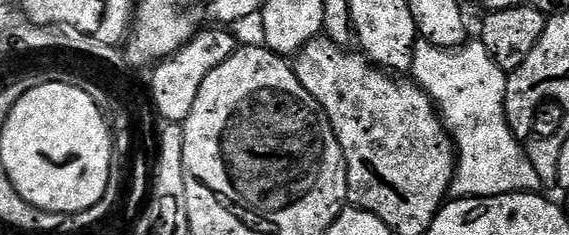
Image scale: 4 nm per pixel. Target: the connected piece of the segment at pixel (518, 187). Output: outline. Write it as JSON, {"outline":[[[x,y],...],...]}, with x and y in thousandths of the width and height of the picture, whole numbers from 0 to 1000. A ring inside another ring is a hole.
{"outline":[[[828,166],[803,209],[777,209],[761,183],[731,170],[719,298],[728,357],[750,391],[800,609],[803,698],[791,834],[872,838],[889,821],[938,826],[956,800],[924,647],[905,668],[905,770],[891,787],[891,685],[884,634],[914,630],[916,604],[895,557],[888,506],[888,387],[893,315],[859,234],[847,170]],[[729,323],[729,328],[728,328]]]}

